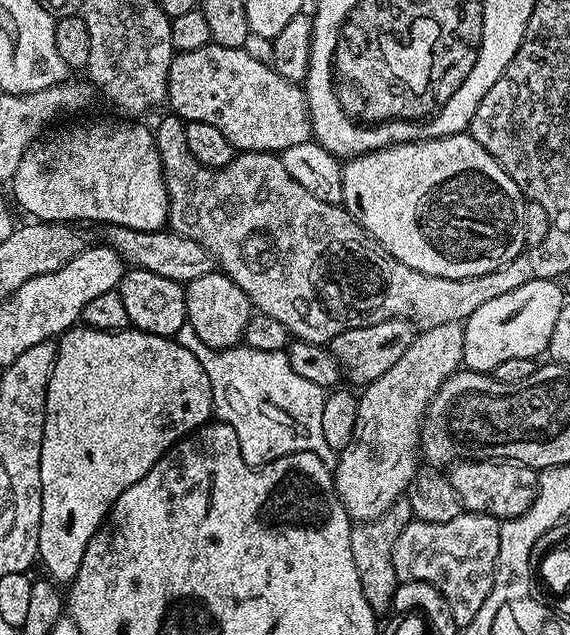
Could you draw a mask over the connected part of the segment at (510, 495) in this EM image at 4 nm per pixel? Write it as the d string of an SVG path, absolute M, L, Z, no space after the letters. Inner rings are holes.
M462 460L448 469L447 475L455 494L459 494L464 511L487 514L497 520L515 519L535 502L538 469L520 460Z

